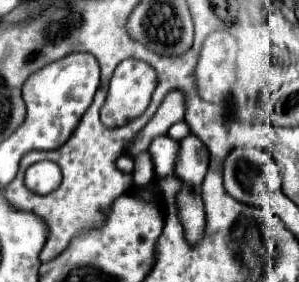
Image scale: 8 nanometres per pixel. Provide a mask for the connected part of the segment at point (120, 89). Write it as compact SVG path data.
M123 60L115 68L115 74L109 82L105 104L101 108L101 122L109 128L117 128L117 126L123 126L125 122L131 122L133 118L137 118L139 116L137 106L149 104L151 94L155 90L155 84L157 84L157 76L149 64L145 64L141 60Z

